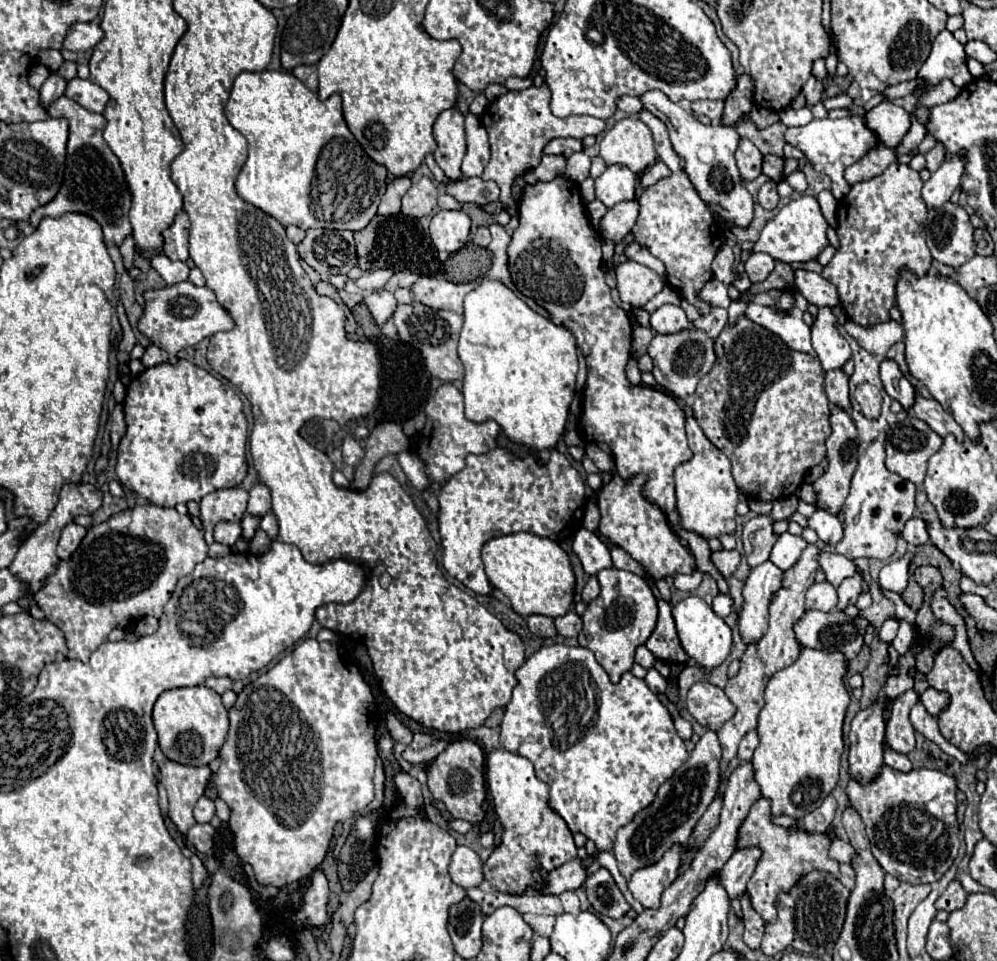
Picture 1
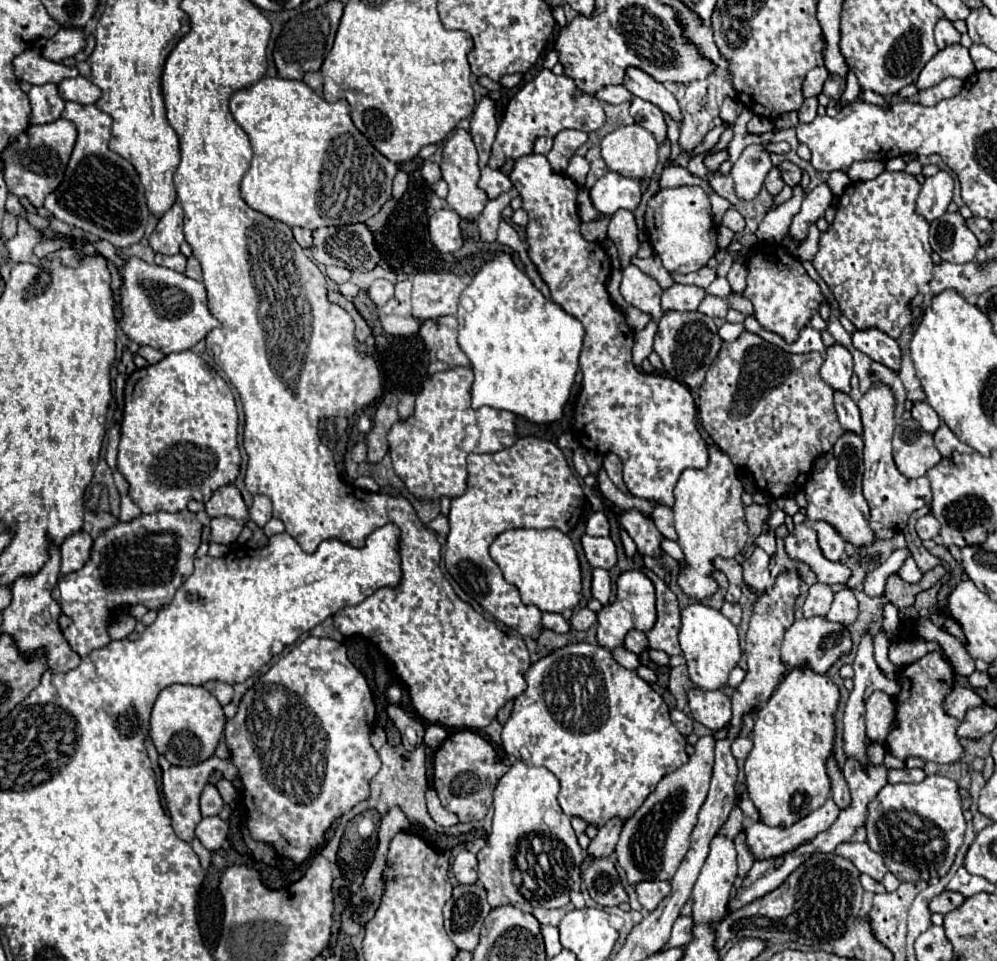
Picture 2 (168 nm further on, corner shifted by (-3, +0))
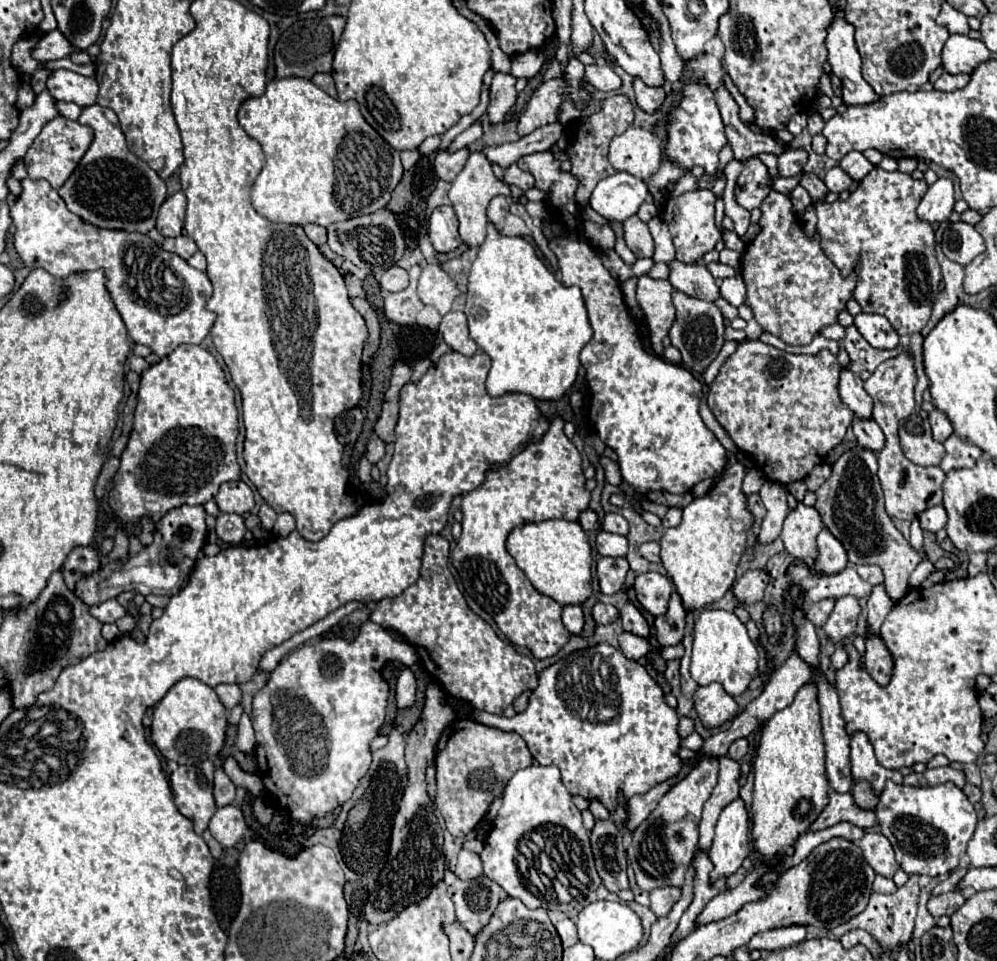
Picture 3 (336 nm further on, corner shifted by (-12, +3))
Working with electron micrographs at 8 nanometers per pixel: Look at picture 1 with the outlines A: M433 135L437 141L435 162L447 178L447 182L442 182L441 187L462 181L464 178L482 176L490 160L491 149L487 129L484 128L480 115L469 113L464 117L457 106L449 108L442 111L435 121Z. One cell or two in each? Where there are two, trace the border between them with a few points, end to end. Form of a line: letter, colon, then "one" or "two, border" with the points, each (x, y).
A: two, border (465, 117), (463, 125), (466, 149), (460, 165), (460, 170), (464, 177)

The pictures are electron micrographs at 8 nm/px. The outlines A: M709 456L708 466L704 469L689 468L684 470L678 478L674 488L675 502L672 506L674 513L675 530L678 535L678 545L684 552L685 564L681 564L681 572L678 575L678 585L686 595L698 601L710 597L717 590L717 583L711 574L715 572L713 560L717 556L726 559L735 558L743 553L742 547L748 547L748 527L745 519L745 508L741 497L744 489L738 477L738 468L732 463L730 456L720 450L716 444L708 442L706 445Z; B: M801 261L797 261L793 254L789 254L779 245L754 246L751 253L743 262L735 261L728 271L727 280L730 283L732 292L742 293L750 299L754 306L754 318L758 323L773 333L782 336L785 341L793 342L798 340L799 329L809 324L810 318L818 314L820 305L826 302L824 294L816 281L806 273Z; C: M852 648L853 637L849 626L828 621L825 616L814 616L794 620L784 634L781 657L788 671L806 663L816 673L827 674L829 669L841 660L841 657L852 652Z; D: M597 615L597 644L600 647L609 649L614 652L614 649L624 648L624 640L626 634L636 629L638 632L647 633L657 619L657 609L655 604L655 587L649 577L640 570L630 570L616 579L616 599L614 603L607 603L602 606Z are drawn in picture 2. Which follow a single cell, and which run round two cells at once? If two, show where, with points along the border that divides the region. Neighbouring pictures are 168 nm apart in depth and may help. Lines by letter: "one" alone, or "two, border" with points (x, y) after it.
A: one
B: two, border (744, 261), (747, 277), (742, 292)
C: one
D: one

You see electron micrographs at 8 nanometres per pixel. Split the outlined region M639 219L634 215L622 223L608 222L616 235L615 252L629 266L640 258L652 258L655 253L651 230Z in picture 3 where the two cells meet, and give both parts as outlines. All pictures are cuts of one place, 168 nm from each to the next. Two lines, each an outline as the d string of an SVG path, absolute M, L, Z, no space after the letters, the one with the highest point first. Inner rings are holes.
M634 215L622 222L624 241L638 259L652 258L655 253L652 233L648 224L639 219Z
M610 221L608 223L610 227L615 231L616 235L616 243L614 246L615 252L619 254L619 257L623 259L623 262L625 262L625 264L632 266L632 264L635 264L638 258L635 257L635 254L631 252L631 249L627 247L627 243L624 241L622 223L616 221Z

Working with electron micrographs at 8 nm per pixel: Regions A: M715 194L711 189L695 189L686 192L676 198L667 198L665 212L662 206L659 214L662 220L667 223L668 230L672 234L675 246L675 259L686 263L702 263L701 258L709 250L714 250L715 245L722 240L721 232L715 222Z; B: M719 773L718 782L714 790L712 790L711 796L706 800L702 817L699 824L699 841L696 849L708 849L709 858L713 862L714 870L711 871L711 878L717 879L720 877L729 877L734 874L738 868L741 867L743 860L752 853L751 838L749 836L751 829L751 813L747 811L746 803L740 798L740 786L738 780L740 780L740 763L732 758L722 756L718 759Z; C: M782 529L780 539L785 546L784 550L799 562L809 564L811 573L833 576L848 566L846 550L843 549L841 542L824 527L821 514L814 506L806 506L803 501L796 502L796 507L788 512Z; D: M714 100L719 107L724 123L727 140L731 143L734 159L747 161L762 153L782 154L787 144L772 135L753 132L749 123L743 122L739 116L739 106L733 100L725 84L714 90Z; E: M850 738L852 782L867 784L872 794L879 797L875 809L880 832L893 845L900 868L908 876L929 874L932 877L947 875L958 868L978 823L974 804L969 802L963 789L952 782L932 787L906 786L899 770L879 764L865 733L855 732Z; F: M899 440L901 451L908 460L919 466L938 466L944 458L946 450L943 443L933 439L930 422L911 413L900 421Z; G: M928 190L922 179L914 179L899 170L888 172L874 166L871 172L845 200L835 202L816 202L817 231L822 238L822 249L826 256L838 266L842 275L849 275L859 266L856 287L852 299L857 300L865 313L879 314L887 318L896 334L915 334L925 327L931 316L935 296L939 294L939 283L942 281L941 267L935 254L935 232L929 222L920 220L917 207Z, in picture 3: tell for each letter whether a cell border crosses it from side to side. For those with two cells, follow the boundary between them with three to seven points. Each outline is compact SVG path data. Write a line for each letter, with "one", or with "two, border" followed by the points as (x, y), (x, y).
A: one
B: two, border (739, 797), (733, 798), (719, 811), (715, 818), (714, 835), (711, 838), (709, 849)
C: two, border (823, 526), (816, 535), (816, 554), (809, 564)
D: one
E: two, border (903, 784), (890, 780), (879, 796)
F: one
G: one

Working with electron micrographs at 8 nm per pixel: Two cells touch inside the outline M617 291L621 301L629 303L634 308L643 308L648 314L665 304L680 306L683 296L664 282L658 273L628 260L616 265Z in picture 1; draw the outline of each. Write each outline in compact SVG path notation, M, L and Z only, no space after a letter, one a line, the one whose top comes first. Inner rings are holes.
M628 260L616 265L617 291L621 301L629 303L634 308L642 308L664 287L664 281L658 273Z
M664 282L664 287L661 292L657 293L653 299L649 300L645 306L643 306L643 311L647 311L648 314L653 314L655 310L665 304L673 304L680 306L680 303L684 301L683 296L676 290Z

